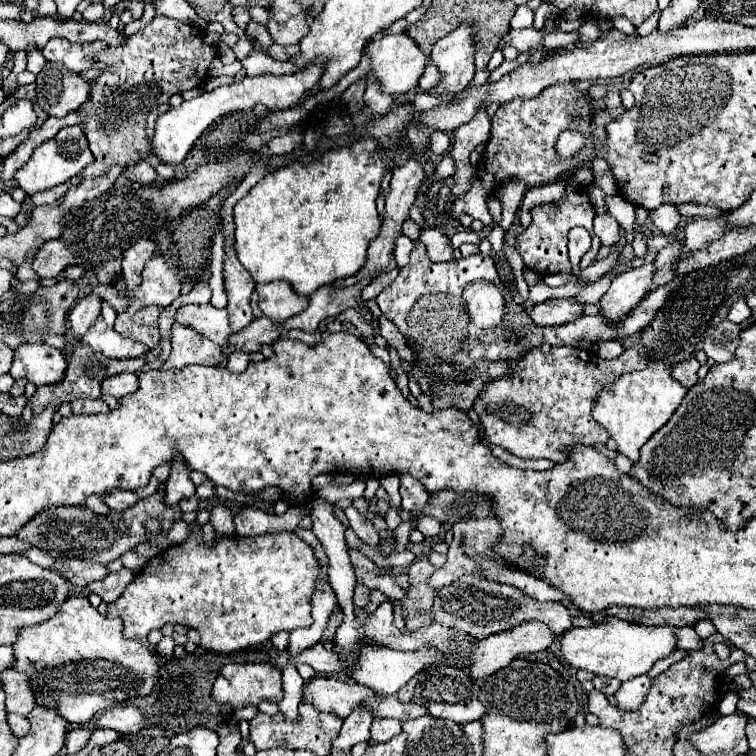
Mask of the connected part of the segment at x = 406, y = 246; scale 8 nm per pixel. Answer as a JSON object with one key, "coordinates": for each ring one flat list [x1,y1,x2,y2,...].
{"coordinates":[[400,236,400,240,396,242,396,250,394,250,394,258,396,258,398,268,408,264,408,256,410,256,412,248,414,248,414,242,410,238,406,238,406,236]]}

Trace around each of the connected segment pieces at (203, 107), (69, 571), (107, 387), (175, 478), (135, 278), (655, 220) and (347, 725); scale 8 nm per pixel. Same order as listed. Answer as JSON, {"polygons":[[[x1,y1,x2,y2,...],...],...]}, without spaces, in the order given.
{"polygons":[[[316,64,316,66,306,66,302,70,298,70,296,74,282,74,282,76,274,76,274,74,260,74,260,76,246,76,242,80,234,80,228,86,220,86,214,88,212,92,204,92,192,100,182,102,178,108,170,108,166,114,162,114,156,122,156,132,152,138,152,146,154,146,154,154,168,164,180,164,188,152,192,150,194,142,202,136,202,132,214,124,216,120,234,114,234,112,246,112,252,110,256,104,264,104,270,112,276,110,288,110,298,106,306,94,310,90,314,90,318,86,318,80,324,74,324,66]],[[62,558,56,562,56,570,76,586,86,586,92,580,102,580,108,576,108,568,104,564,82,558]],[[118,374,114,378,106,378,102,382,102,394,122,398,138,390,138,376,136,374]],[[174,460,172,462,172,474,170,478,166,480,166,494,164,494,164,504,166,506,178,506,180,500,184,498,190,498,194,496,194,490,196,486,190,482,190,476,188,476,188,468,182,460]],[[144,238,144,240,134,242,124,252,124,258,122,258,122,276,124,276,126,284,128,284,128,290,132,290,132,288,136,288,140,284,142,268,146,264,146,260,154,254,154,248,156,248,156,244,150,238]],[[662,204,658,210,650,212,650,222,662,232,662,234,672,234,680,222,680,214,676,206,672,204]],[[358,708,344,720,338,738,332,740,330,748,338,750,338,752,350,752,350,748,354,744,368,742,370,740,370,724,372,724,372,718,368,716,368,712,360,712,360,708]]]}

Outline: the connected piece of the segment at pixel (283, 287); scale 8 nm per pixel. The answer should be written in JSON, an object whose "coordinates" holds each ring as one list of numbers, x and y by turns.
{"coordinates":[[284,280,256,284,256,292,260,296,260,308,266,316,276,322,284,322,298,312,304,312,310,304,310,296,300,296,292,290,292,286]]}

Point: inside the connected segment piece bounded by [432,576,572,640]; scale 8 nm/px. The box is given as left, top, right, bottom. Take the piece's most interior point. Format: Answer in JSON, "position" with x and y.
{"position":[479,607]}

